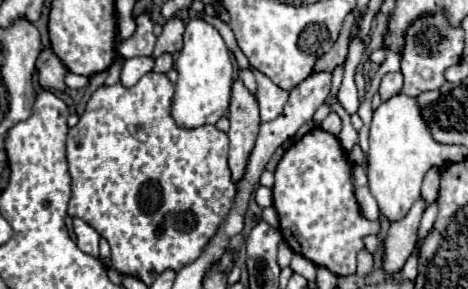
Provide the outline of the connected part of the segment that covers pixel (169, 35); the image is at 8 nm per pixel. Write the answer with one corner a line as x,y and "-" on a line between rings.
170,19
164,25
164,31
156,41
152,59
160,57
164,53
178,53
182,49
182,31
184,31
184,21
182,19

